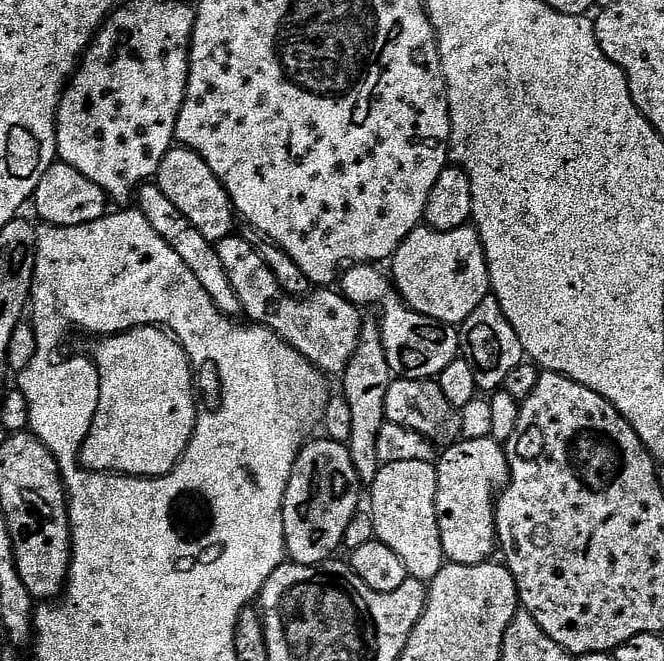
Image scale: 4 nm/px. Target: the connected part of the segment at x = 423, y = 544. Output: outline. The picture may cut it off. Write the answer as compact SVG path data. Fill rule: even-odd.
M427 460L410 462L387 462L376 472L372 480L372 528L375 539L380 540L406 566L409 577L414 580L430 582L442 570L446 563L444 540L440 537L440 528L436 525L436 468L435 463Z

